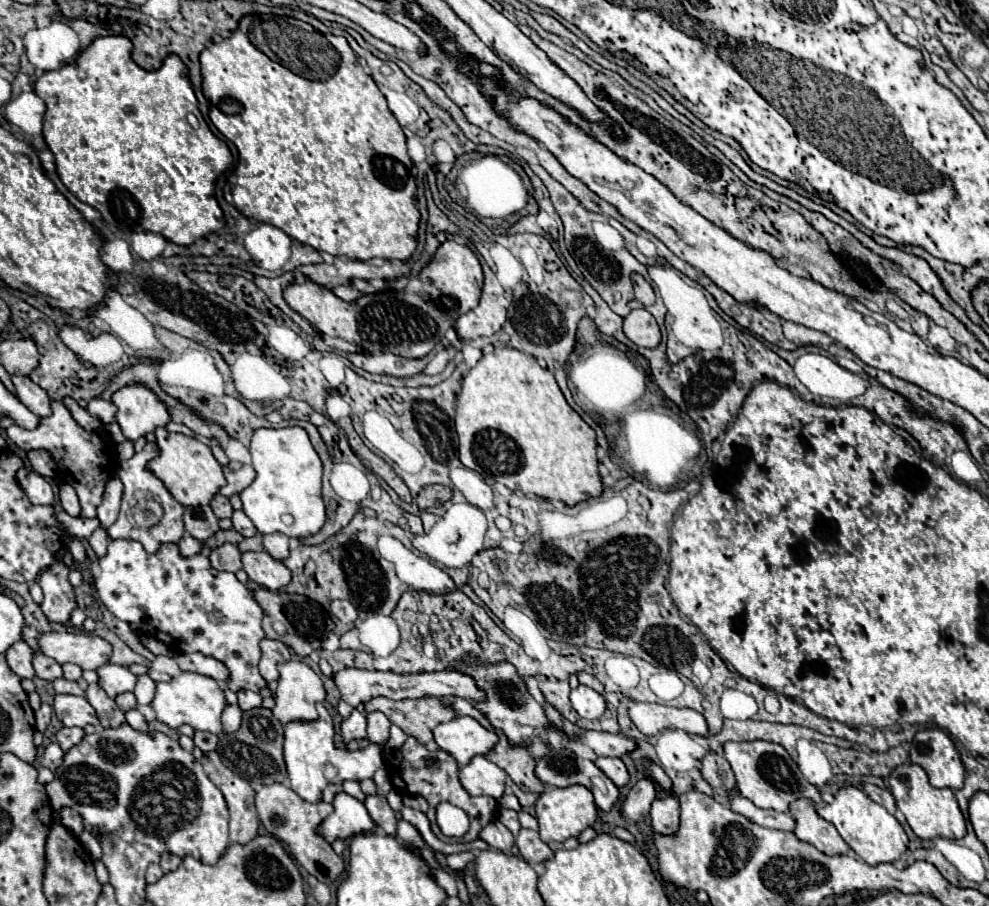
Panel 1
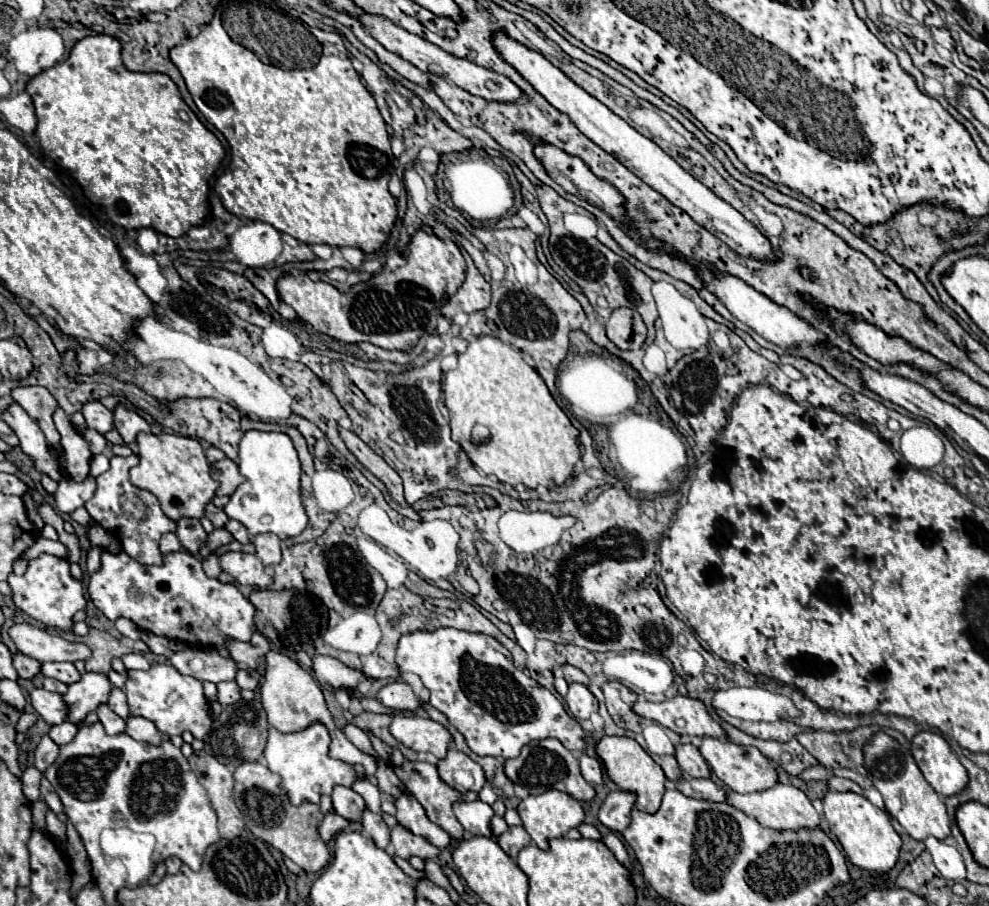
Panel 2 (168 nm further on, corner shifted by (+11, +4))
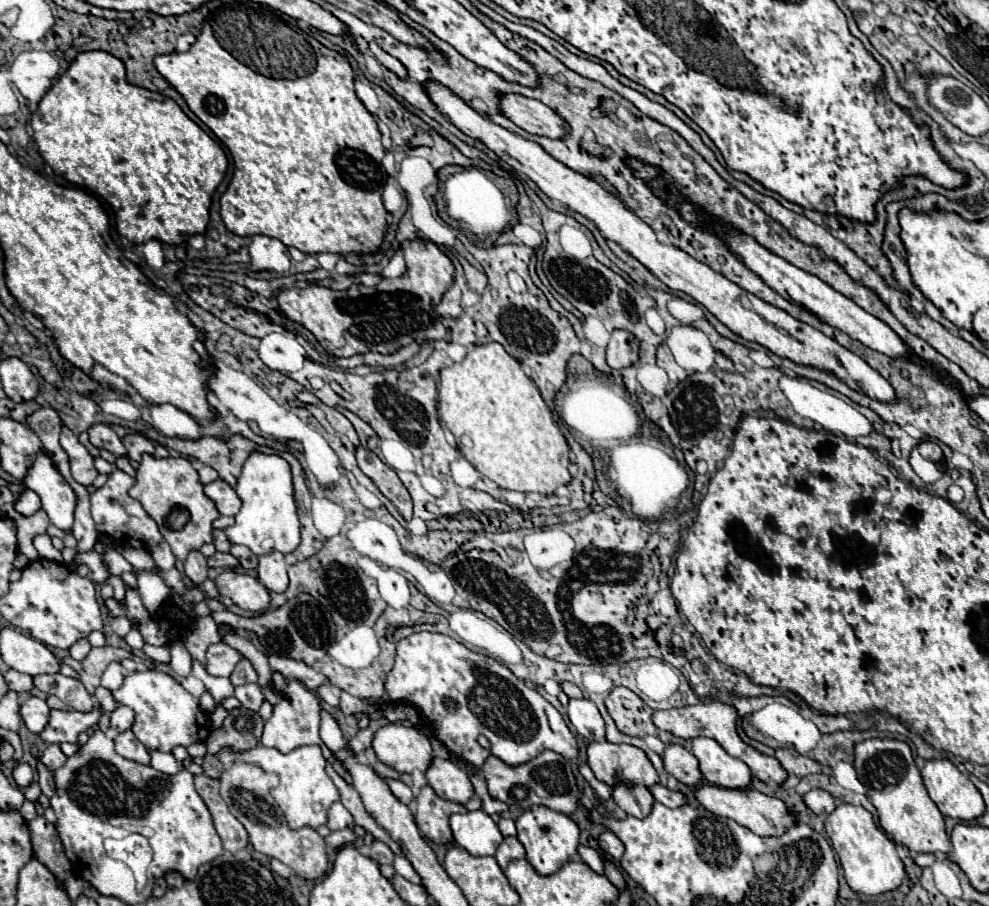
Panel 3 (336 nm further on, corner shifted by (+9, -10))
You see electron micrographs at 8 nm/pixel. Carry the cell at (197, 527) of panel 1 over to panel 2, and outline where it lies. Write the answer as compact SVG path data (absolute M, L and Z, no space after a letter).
M181 517L181 521L177 521L177 537L181 541L181 545L189 551L189 553L197 553L201 543L205 543L207 533L201 527L201 521L193 521L191 517Z

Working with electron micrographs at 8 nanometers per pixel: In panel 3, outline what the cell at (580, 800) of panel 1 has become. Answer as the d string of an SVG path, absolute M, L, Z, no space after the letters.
M535 805L527 809L523 815L519 815L515 823L517 823L517 839L525 849L525 859L539 875L553 875L555 871L561 869L561 865L569 863L577 853L579 829L565 813L551 811L549 807L543 805Z

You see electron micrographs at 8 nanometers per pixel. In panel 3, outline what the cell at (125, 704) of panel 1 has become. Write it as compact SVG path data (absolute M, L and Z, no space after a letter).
M119 705L119 707L111 713L111 729L113 729L115 733L123 733L123 731L131 729L133 721L135 721L135 713L133 713L133 709L129 709L129 707Z

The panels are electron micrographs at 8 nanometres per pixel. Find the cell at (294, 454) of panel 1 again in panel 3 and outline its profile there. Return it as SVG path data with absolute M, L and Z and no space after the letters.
M251 453L243 465L243 473L237 481L235 493L241 499L241 511L235 515L235 525L227 527L225 533L231 543L249 547L255 555L269 555L271 551L291 553L301 543L299 517L293 497L291 469L279 455Z

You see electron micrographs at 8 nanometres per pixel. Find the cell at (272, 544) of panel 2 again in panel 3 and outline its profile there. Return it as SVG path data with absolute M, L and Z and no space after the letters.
M277 551L259 557L257 573L259 573L259 581L273 593L283 593L289 585L287 563L285 563L283 555Z

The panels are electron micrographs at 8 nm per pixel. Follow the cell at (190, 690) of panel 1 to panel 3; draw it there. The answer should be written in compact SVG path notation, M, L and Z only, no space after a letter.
M155 669L129 673L123 685L113 691L113 699L119 705L127 705L135 711L135 723L131 731L149 751L169 753L177 745L189 747L195 741L203 741L211 731L211 723L201 711L199 699L187 693L171 675Z

